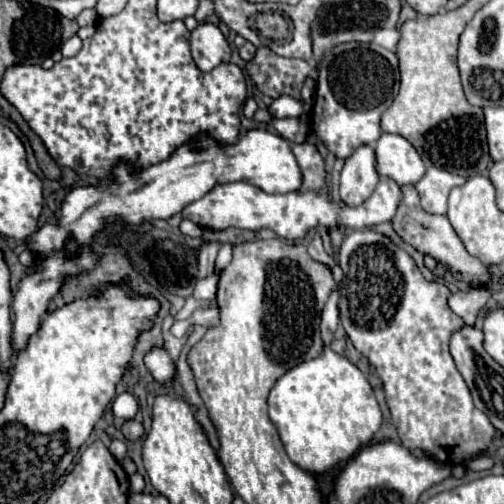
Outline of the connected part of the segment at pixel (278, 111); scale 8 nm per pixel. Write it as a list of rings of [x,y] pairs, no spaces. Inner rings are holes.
[[[283,95],[283,97],[279,97],[279,99],[275,99],[271,103],[269,113],[273,117],[279,117],[279,119],[281,117],[299,117],[303,113],[303,105],[301,105],[299,99],[293,99],[293,97]]]

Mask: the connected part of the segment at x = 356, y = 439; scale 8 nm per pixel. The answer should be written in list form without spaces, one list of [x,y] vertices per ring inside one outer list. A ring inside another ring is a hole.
[[[325,347],[323,355],[293,367],[275,383],[269,393],[269,417],[279,431],[283,449],[289,459],[301,469],[319,475],[331,473],[341,463],[347,463],[357,453],[357,447],[365,447],[365,443],[371,443],[383,419],[379,403],[365,375],[351,361],[347,361],[343,355],[337,355],[329,347]]]

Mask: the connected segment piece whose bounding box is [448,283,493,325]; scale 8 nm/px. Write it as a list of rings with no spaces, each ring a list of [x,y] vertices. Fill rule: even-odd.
[[[493,285],[489,287],[469,287],[467,291],[457,291],[450,295],[448,305],[456,315],[465,317],[467,325],[473,325],[477,313],[485,306],[493,295]]]

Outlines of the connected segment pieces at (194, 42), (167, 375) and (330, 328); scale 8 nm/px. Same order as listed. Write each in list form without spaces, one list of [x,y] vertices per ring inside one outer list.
[[[199,23],[191,31],[191,55],[201,71],[211,71],[213,67],[229,61],[231,47],[217,25]]]
[[[151,349],[145,355],[145,365],[159,383],[163,383],[163,385],[173,383],[173,375],[175,375],[177,367],[165,349]]]
[[[335,287],[333,293],[329,295],[329,301],[325,303],[323,315],[321,315],[321,337],[323,337],[323,343],[325,345],[329,345],[333,341],[333,333],[337,331],[337,325],[339,325],[337,301],[339,301],[339,291]]]

